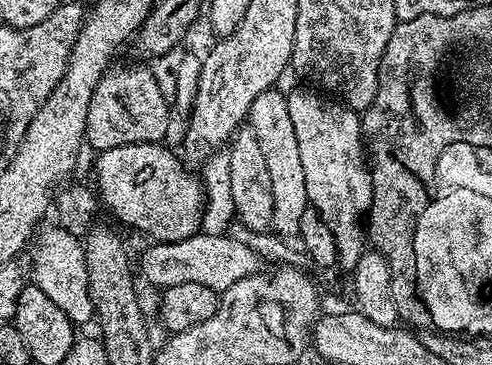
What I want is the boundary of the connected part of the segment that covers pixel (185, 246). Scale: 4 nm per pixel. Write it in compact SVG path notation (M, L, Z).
M203 232L193 234L188 240L179 242L159 242L151 245L151 250L142 254L142 270L146 278L157 288L176 284L205 284L219 292L232 288L238 280L259 273L260 257L256 251L238 241L237 237L208 235Z

